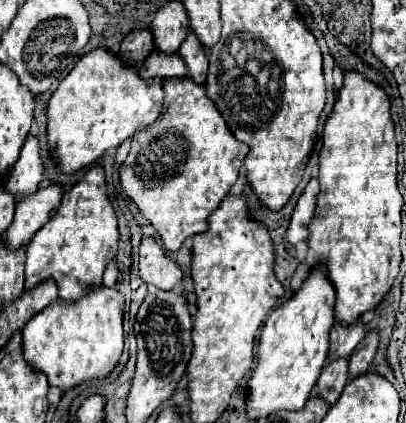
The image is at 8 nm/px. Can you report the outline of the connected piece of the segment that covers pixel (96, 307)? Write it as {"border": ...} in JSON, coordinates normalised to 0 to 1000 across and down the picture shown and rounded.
{"border":[[[241,674],[192,712],[138,707],[59,768],[59,844],[74,863],[113,882],[123,910],[143,910],[153,924],[197,901],[261,891],[300,839],[300,754],[305,702],[281,678]]]}

